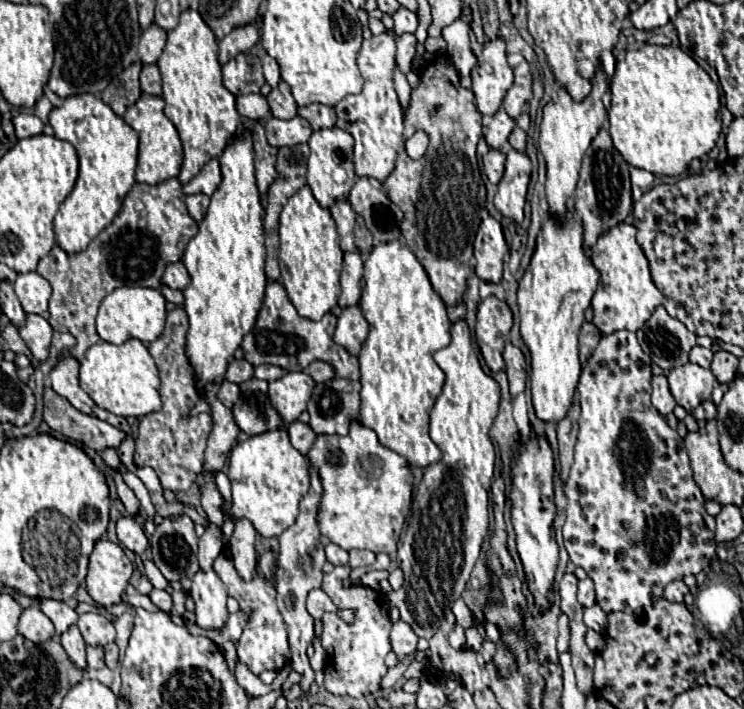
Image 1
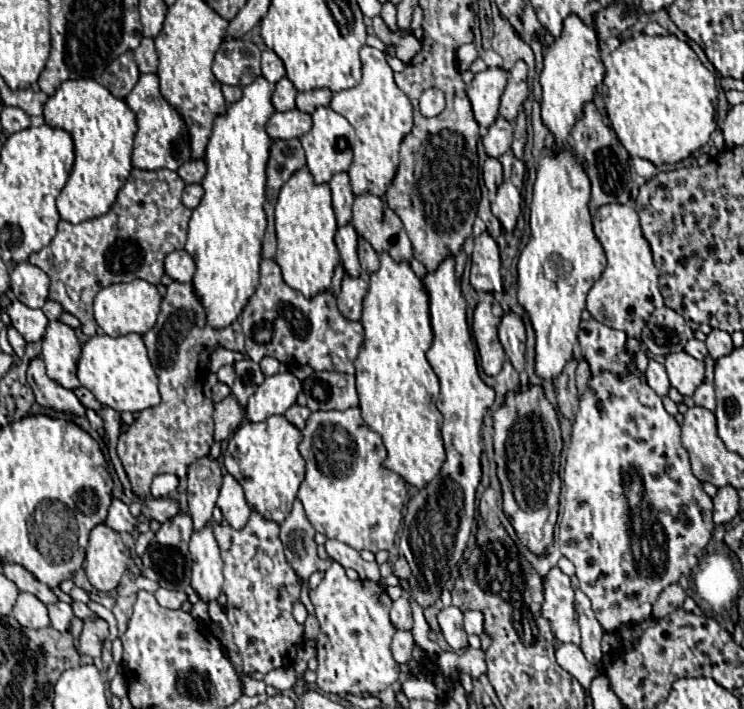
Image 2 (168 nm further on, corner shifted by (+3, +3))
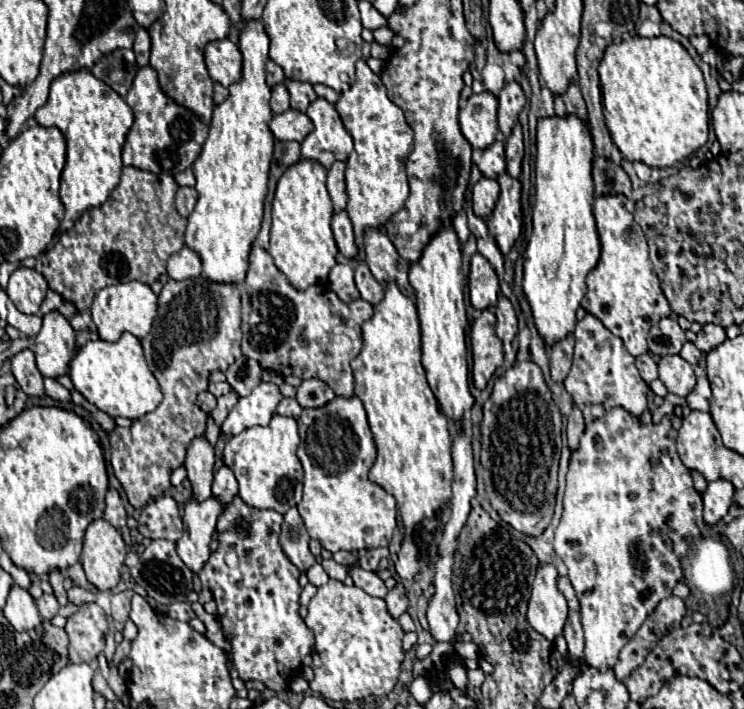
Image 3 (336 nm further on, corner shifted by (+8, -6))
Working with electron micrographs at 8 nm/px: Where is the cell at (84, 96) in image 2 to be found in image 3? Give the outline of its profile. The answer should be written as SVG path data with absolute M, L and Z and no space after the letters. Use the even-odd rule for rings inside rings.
M89 71L57 77L51 83L49 101L37 109L35 119L43 127L57 127L67 141L67 163L61 173L61 203L65 217L61 229L71 229L85 209L101 207L121 179L121 149L133 125L131 107Z

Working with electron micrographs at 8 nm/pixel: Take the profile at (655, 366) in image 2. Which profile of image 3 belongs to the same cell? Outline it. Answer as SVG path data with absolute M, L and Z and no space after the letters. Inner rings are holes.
M643 353L641 357L637 357L637 369L645 383L651 383L657 379L657 363L651 359L649 353Z

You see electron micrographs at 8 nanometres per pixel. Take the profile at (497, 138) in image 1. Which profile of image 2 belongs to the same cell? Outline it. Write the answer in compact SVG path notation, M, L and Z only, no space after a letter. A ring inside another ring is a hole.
M498 116L496 122L488 128L486 136L482 138L482 144L484 144L484 150L490 158L500 158L502 154L506 154L510 150L510 144L512 144L512 124Z

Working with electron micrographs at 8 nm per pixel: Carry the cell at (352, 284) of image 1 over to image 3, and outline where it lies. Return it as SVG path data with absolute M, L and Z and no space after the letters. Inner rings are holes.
M345 211L333 215L331 229L333 229L333 235L335 235L335 243L337 243L339 253L345 255L349 261L355 259L357 253L359 253L359 249L357 249L357 243L355 243L353 225L351 225L351 221L349 221L349 217L347 217Z

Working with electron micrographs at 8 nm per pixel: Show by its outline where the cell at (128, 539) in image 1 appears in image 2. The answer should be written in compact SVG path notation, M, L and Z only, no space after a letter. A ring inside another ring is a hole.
M114 498L114 500L112 500L112 506L110 506L110 510L108 510L106 524L108 524L110 528L114 528L116 532L124 534L124 532L132 532L132 530L136 528L136 518L130 514L128 506L126 506L122 500Z

